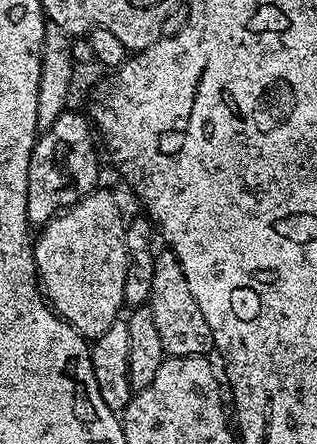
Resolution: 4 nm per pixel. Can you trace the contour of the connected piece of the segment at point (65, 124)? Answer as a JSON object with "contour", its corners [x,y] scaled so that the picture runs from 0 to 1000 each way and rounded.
{"contour":[[[199,250],[167,275],[167,284],[120,300],[110,333],[91,356],[88,507],[151,505],[192,473],[227,468],[287,432],[303,430],[309,414],[300,412],[312,405],[312,351],[300,345],[306,315],[278,264],[265,255],[262,264],[256,255],[224,250]]]}

